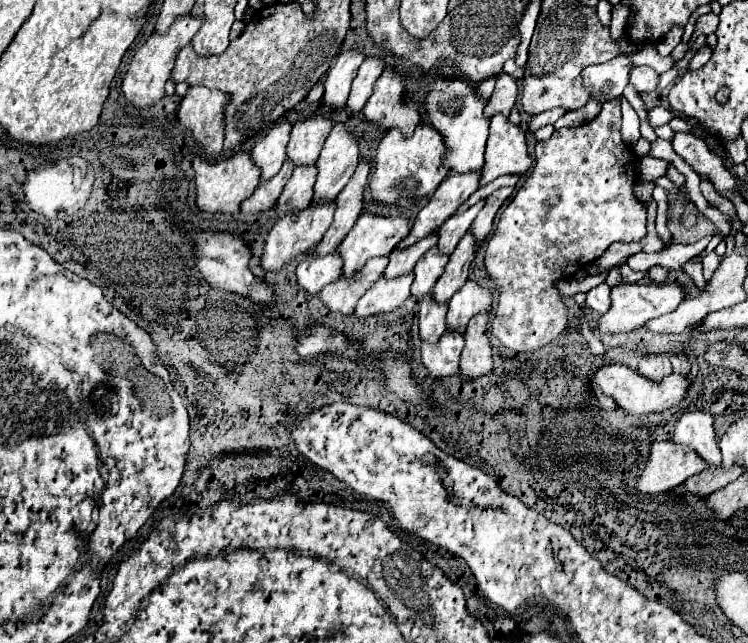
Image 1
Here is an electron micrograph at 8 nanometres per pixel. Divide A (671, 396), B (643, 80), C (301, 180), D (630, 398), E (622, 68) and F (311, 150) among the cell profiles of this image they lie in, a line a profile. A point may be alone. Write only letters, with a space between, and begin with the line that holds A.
A D
B
C
E
F

